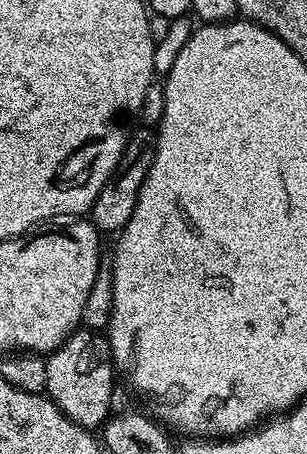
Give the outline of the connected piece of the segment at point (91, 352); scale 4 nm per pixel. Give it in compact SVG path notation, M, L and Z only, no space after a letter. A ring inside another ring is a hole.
M77 329L68 336L63 345L47 356L47 360L48 398L76 426L85 429L99 428L113 410L111 407L114 364L112 352L108 350L107 338L95 331Z

